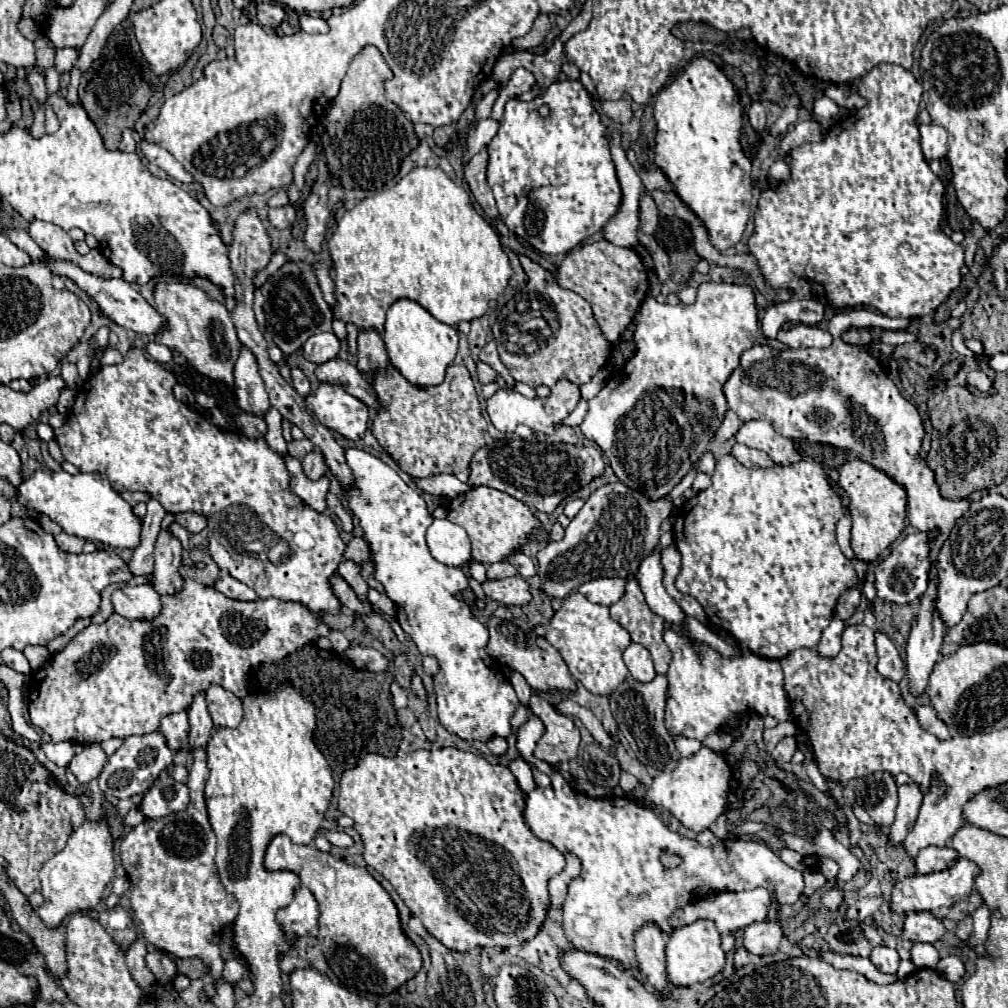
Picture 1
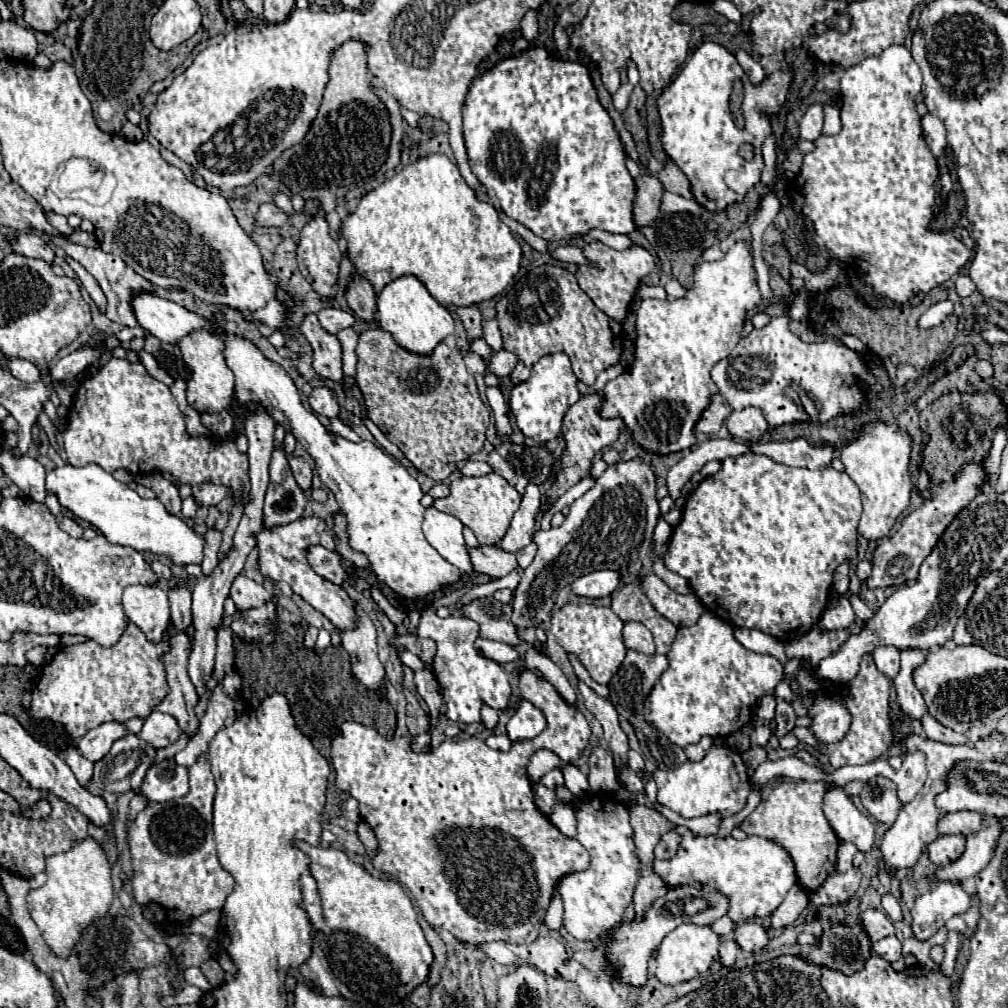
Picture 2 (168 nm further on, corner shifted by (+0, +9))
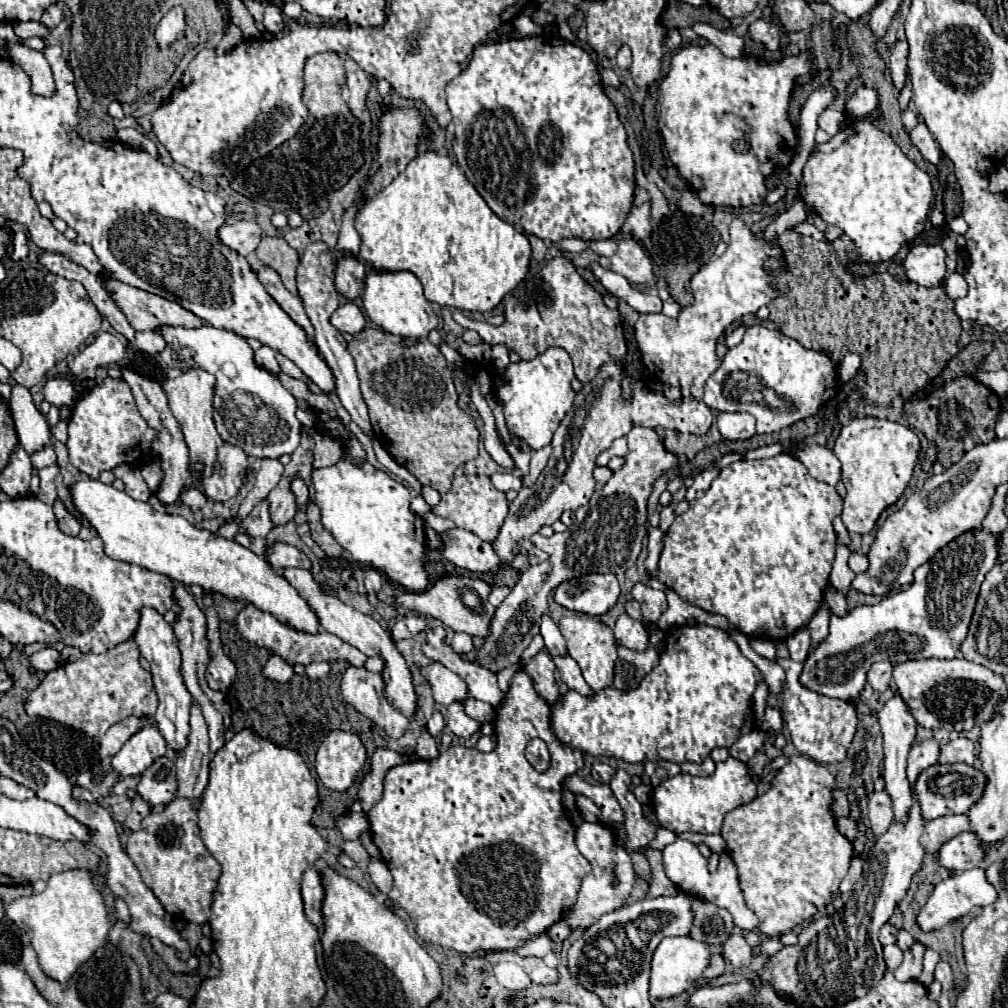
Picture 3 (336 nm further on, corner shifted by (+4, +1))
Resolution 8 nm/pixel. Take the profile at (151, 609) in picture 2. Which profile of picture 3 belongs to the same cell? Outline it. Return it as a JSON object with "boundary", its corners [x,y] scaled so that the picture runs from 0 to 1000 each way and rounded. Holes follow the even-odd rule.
{"boundary":[[[142,603],[140,605],[140,615],[138,615],[138,623],[134,627],[132,633],[140,645],[140,649],[146,653],[146,657],[150,659],[150,671],[152,671],[152,681],[158,692],[158,702],[152,710],[154,720],[158,720],[158,726],[162,728],[166,742],[174,746],[174,750],[180,748],[180,744],[186,740],[186,732],[188,732],[188,702],[189,702],[189,688],[184,683],[182,677],[182,667],[180,667],[180,649],[174,637],[174,629],[172,629],[172,621],[166,619],[162,615],[162,611],[152,605],[152,603]]]}

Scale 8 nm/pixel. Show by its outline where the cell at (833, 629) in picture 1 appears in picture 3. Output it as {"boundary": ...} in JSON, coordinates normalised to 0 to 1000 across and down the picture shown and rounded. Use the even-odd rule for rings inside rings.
{"boundary":[[[832,585],[818,587],[818,597],[820,597],[820,601],[826,605],[826,609],[830,609],[830,611],[838,611],[838,609],[840,609],[838,591],[836,591]]]}

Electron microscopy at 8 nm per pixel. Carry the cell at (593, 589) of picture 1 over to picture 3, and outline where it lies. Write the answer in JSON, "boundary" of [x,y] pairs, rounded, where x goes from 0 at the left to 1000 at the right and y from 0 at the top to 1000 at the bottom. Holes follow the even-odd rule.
{"boundary":[[[582,569],[557,577],[549,595],[568,607],[596,611],[606,605],[614,593],[614,577],[610,569]]]}

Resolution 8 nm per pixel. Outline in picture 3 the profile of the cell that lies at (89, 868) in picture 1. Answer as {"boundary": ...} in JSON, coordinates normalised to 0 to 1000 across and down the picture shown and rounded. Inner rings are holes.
{"boundary":[[[68,863],[53,867],[47,873],[43,887],[33,887],[29,891],[17,891],[7,899],[7,909],[25,923],[31,938],[37,944],[41,962],[57,972],[66,974],[74,962],[90,950],[90,946],[106,935],[108,913],[104,895],[98,883],[90,875],[86,863]]]}

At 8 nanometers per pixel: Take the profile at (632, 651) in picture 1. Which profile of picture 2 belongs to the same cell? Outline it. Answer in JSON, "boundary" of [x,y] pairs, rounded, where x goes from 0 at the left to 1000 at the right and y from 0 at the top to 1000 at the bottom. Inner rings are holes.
{"boundary":[[[622,617],[618,623],[618,635],[624,645],[632,645],[636,649],[650,649],[648,631],[636,617]]]}

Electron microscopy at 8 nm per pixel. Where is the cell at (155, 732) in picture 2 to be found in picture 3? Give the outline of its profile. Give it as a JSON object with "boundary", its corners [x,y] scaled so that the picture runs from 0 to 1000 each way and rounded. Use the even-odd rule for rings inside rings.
{"boundary":[[[148,718],[124,736],[124,740],[110,752],[110,760],[116,766],[116,772],[124,774],[128,770],[138,770],[152,758],[154,752],[164,748],[164,732],[158,728],[154,718]]]}

